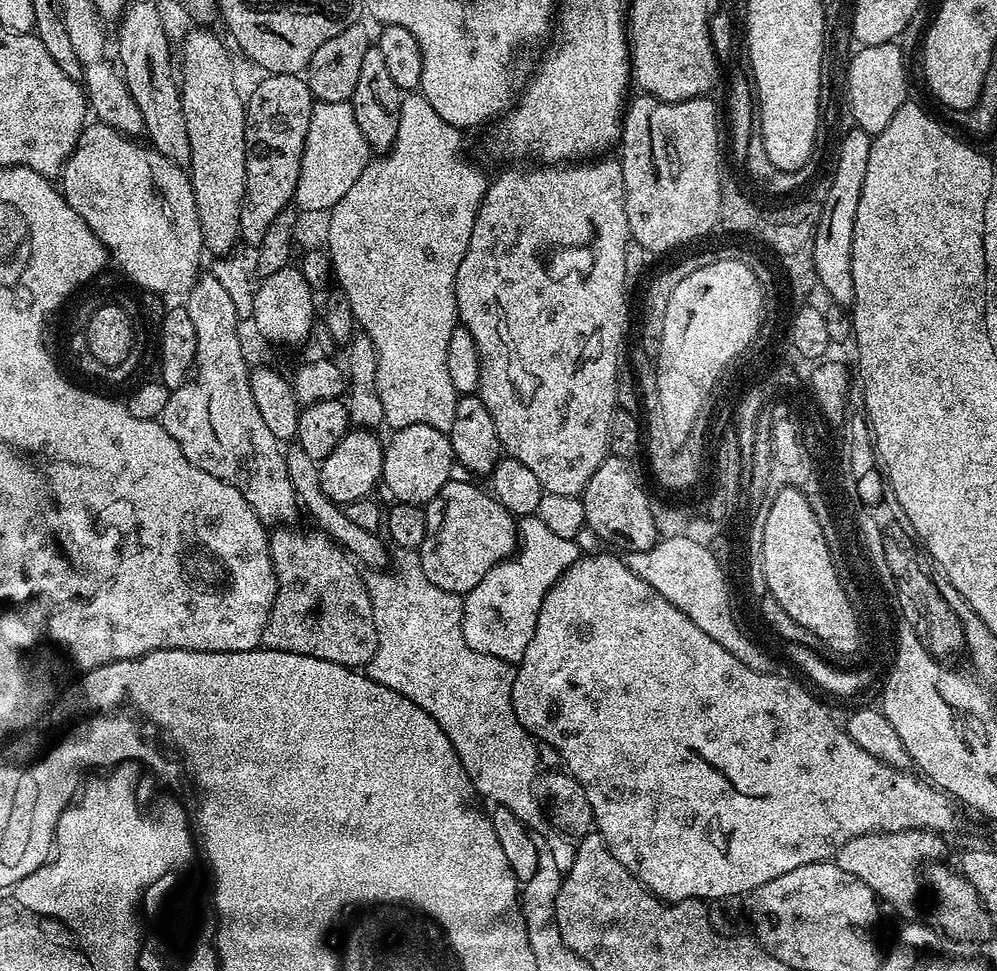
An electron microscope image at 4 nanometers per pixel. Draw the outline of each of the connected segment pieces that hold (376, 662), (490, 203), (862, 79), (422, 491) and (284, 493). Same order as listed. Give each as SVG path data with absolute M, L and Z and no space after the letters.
M406 548L395 549L394 567L391 570L369 571L363 581L370 594L370 606L374 606L374 626L378 630L378 650L366 665L367 675L374 682L410 698L414 706L422 706L422 710L426 710L426 714L430 714L430 718L442 726L442 734L450 738L466 774L472 780L473 788L483 799L485 796L493 800L493 805L510 810L533 833L546 833L546 812L533 791L538 779L536 770L541 767L538 741L520 725L514 714L513 665L507 664L502 658L490 658L490 654L478 654L466 646L466 638L462 634L464 596L458 592L438 590L438 586L426 578L419 555Z
M596 158L588 162L565 162L559 166L532 166L536 168L508 168L497 180L488 185L484 200L474 218L474 230L462 266L456 275L456 314L459 323L474 338L480 359L480 400L490 410L494 426L498 429L500 447L507 455L513 456L538 478L538 482L550 494L580 496L594 470L610 455L608 435L610 418L616 412L616 381L621 379L620 347L626 338L620 335L620 328L629 331L628 319L628 244L630 233L624 209L624 183L622 166L616 158Z
M896 42L866 44L865 48L864 56L856 56L856 64L852 64L850 73L852 108L856 108L856 120L864 124L864 132L874 137L890 126L890 118L898 114L902 105L909 103L908 72L904 69L906 52Z
M415 424L395 429L391 435L384 444L383 487L388 487L393 501L427 506L454 476L454 457L448 433L434 430L434 426Z
M201 274L188 289L186 299L194 334L198 334L194 378L181 388L169 391L160 425L182 446L182 454L186 454L194 466L239 490L264 525L291 525L302 509L286 470L281 441L270 434L255 405L249 380L250 365L239 336L242 320L235 312L229 292L218 278Z

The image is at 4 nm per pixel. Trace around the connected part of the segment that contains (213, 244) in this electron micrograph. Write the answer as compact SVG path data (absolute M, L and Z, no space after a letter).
M196 26L193 32L188 32L184 36L184 45L178 48L178 52L184 55L184 61L178 64L178 87L180 89L180 101L182 102L182 114L186 118L186 134L190 134L190 179L192 189L194 190L194 206L198 206L198 226L202 230L204 247L212 256L227 257L235 244L241 243L240 239L240 215L242 214L242 202L244 201L244 191L246 190L246 126L244 125L244 110L246 102L238 96L237 88L233 85L233 71L231 69L231 58L233 53L228 50L227 46L219 40L212 32L204 26Z

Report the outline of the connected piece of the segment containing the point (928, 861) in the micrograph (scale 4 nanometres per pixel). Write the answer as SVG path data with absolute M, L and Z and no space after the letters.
M911 828L901 832L870 832L867 836L850 838L835 854L834 862L846 874L866 882L881 901L893 904L900 912L908 912L916 904L916 895L922 888L922 869L939 861L944 852L945 837L938 832Z

